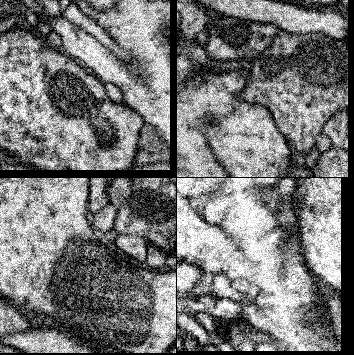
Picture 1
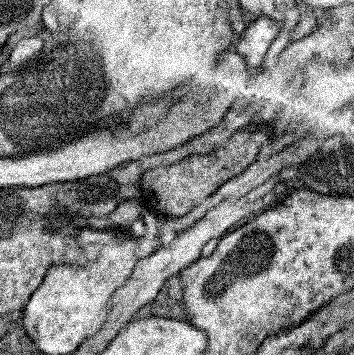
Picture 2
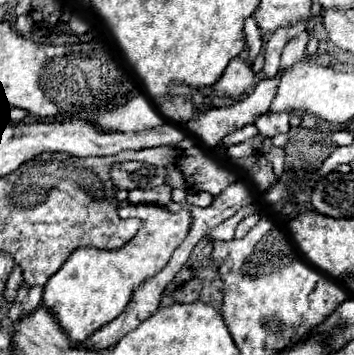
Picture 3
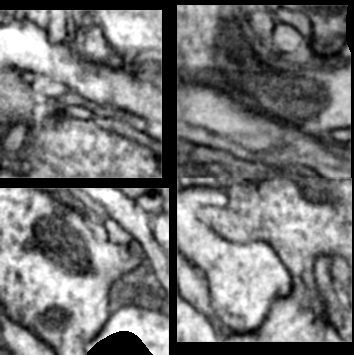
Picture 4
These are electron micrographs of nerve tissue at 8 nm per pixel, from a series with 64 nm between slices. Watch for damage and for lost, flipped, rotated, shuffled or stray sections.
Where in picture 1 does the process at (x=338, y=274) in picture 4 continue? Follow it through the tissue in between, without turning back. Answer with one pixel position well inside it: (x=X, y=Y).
(x=338, y=130)

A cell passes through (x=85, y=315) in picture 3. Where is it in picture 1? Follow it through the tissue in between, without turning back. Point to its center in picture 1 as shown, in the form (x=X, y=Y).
(x=250, y=147)

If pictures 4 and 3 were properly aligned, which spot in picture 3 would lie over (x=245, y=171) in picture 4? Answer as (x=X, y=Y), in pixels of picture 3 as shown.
(x=104, y=165)

